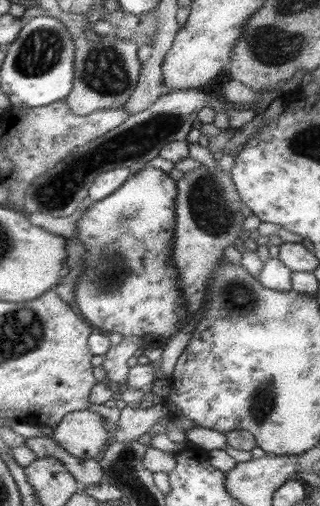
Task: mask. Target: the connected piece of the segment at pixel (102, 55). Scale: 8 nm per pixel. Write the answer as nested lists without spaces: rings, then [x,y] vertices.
[[[89,31],[73,33],[71,40],[73,40],[73,48],[75,48],[75,58],[73,59],[73,86],[63,100],[66,103],[67,110],[77,116],[87,116],[101,109],[117,109],[123,106],[135,88],[142,65],[135,53],[137,52],[136,44],[117,39],[113,34],[98,35],[97,33],[89,33]]]

